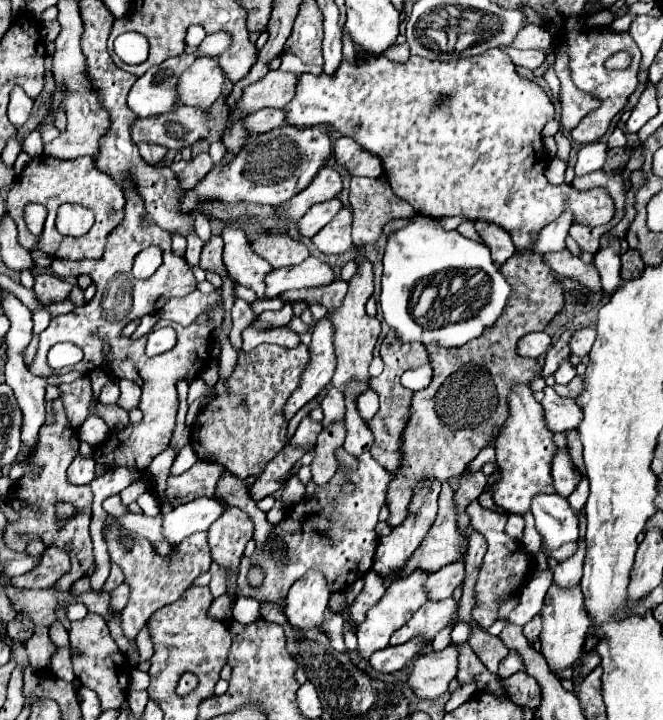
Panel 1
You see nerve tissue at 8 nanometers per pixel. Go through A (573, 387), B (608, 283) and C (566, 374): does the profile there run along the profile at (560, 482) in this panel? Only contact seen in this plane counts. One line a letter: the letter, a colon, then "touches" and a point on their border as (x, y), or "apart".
A: apart
B: apart
C: apart

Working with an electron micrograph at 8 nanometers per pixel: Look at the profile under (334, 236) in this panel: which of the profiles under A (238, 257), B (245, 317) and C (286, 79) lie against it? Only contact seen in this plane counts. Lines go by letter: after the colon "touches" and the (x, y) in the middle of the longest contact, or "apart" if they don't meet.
A: apart
B: apart
C: apart

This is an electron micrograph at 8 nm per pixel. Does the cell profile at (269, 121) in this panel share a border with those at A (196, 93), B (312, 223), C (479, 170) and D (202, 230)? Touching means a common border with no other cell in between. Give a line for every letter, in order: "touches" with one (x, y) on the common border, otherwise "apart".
A: apart
B: apart
C: touches (285, 116)
D: apart

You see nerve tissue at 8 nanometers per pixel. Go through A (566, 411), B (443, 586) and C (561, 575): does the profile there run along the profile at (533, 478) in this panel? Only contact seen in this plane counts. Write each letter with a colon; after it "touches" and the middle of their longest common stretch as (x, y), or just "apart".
A: touches (545, 419)
B: apart
C: apart

